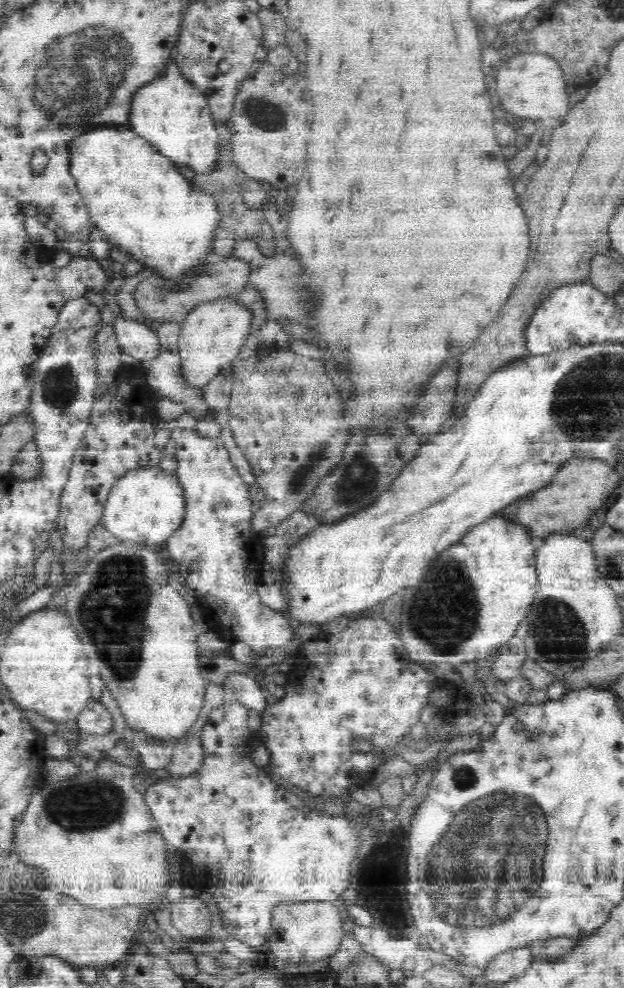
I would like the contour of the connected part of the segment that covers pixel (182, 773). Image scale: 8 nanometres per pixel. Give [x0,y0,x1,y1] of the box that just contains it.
[168,733,206,779]

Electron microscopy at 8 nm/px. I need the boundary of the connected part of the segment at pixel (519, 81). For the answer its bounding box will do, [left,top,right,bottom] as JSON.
[495,52,570,130]

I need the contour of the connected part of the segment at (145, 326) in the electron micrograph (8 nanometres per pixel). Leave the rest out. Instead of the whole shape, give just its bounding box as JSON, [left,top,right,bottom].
[114,318,162,364]

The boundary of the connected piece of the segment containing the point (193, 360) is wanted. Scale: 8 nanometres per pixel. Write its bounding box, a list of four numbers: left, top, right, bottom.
[179,297,254,386]

